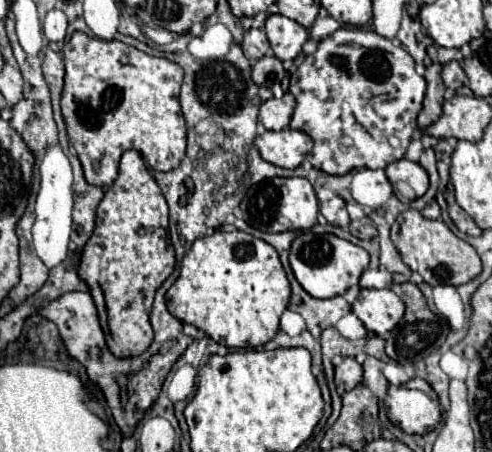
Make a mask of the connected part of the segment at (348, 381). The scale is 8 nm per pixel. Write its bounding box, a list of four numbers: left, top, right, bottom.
[336,357,362,393]

